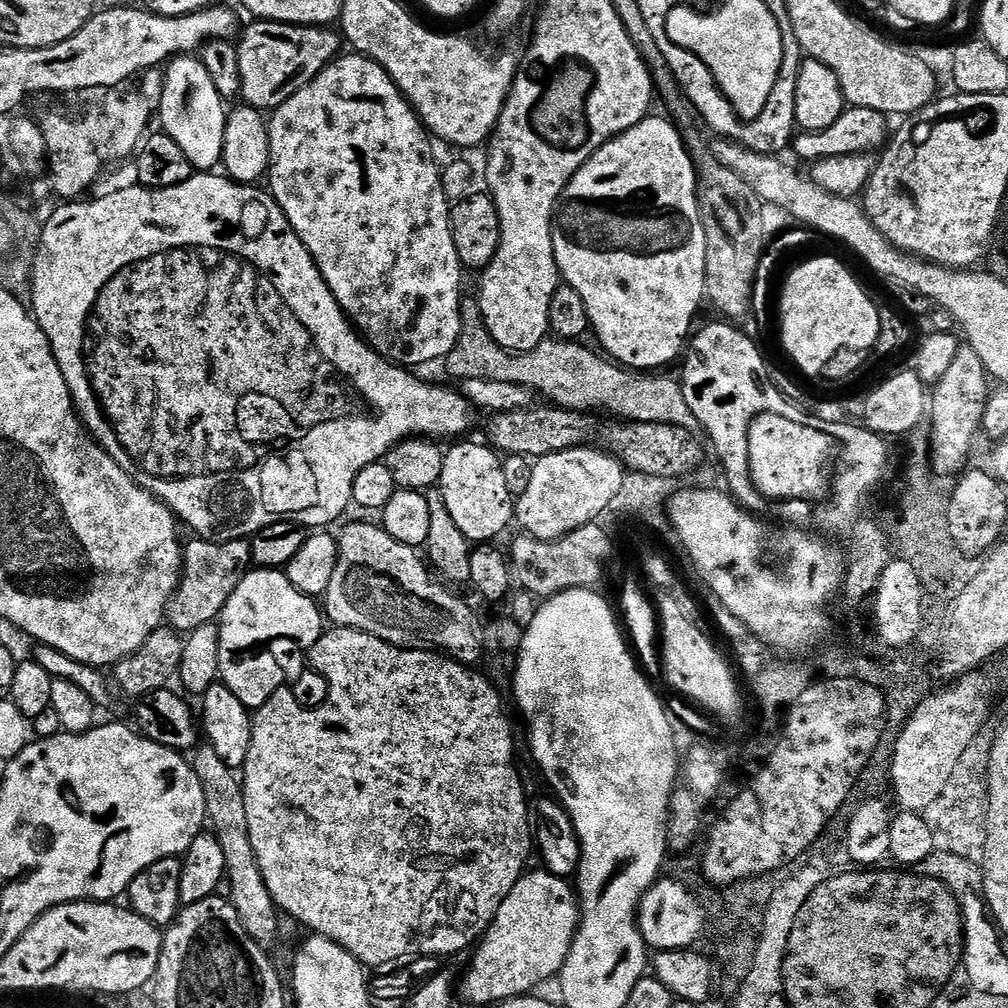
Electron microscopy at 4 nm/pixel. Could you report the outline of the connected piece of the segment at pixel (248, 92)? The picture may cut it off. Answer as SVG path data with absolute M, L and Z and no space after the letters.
M261 19L252 23L256 24L243 29L237 47L241 78L239 95L252 108L275 110L299 88L306 87L326 65L337 59L341 51L341 33L328 26L280 24L276 20Z

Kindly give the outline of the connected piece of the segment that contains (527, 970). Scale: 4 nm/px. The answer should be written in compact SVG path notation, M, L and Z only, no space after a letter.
M551 870L521 875L520 881L510 890L510 894L496 911L496 919L488 927L475 949L476 957L464 976L464 996L472 1004L492 1004L498 1006L503 1000L526 996L537 991L539 984L559 977L582 919L582 908L577 893L563 879L563 875Z

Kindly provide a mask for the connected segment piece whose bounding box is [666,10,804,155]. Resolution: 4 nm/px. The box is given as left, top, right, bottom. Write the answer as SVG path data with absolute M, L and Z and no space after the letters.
M772 10L772 13L781 28L783 62L767 106L765 106L765 110L757 121L749 121L743 124L729 100L724 97L724 93L719 89L712 72L701 59L688 56L684 58L686 60L682 60L676 56L668 56L666 61L675 74L675 80L677 80L677 84L682 90L682 95L690 103L699 119L701 121L703 119L712 131L720 135L718 137L743 144L758 153L779 155L783 153L782 150L791 147L798 126L796 123L797 82L798 74L804 61L804 53L801 46L799 46L795 28L791 24L788 11L780 14L780 10Z

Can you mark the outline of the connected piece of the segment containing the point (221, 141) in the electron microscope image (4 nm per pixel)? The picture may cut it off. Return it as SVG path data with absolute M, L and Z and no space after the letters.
M178 56L169 63L168 68L170 76L160 98L160 108L158 104L158 118L160 116L167 132L165 135L182 147L193 169L213 171L226 154L228 126L224 100L201 59Z

